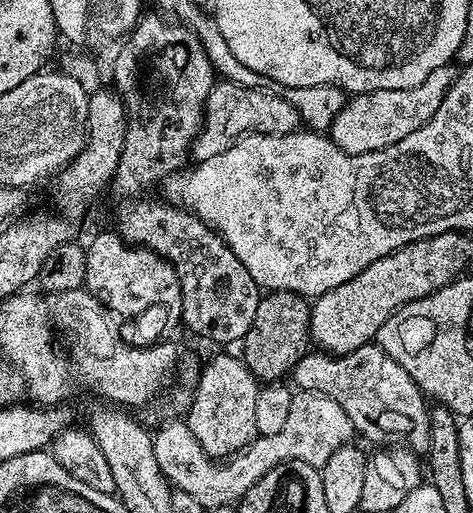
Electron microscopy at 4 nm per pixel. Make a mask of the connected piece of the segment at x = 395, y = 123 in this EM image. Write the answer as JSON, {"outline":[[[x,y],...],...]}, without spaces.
{"outline":[[[449,64],[436,67],[436,71],[432,71],[432,75],[424,79],[424,83],[416,83],[416,87],[353,94],[340,111],[340,115],[336,115],[336,119],[331,123],[328,136],[340,151],[351,155],[392,147],[400,143],[400,139],[412,135],[412,131],[424,127],[424,123],[428,123],[428,119],[436,115],[436,107],[444,103],[444,95],[448,95],[448,87],[452,87],[455,76],[455,66]]]}

